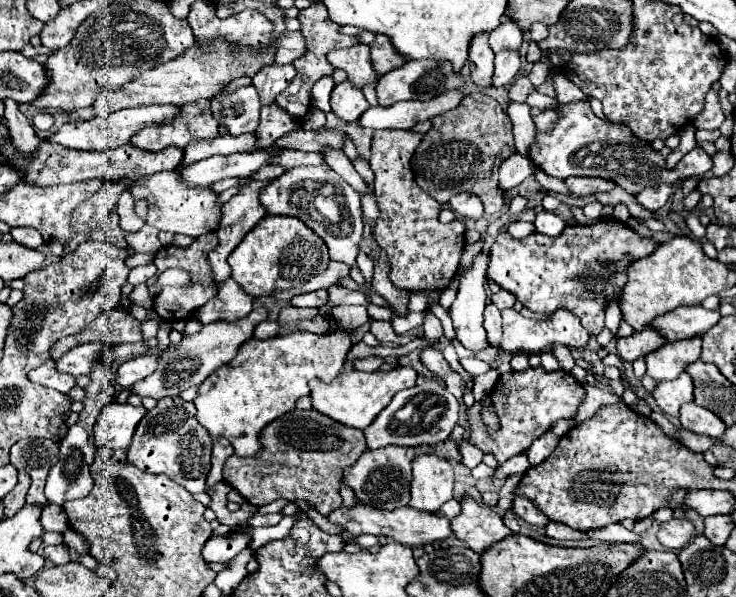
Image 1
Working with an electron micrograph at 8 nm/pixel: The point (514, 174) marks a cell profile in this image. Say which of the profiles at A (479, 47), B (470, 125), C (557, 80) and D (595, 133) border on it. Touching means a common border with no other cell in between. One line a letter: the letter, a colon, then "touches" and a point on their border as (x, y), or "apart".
A: apart
B: touches (497, 173)
C: apart
D: touches (531, 161)

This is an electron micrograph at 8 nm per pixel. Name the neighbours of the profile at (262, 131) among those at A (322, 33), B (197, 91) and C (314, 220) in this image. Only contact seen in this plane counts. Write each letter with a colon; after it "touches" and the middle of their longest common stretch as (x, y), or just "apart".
A: touches (287, 111)
B: apart
C: apart

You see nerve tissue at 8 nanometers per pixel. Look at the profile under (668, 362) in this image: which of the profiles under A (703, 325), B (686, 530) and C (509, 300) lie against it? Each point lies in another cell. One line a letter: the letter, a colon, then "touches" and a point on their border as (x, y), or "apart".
A: touches (684, 338)
B: apart
C: apart

